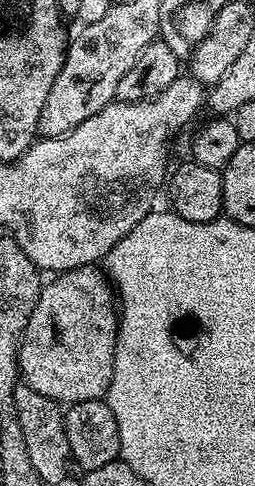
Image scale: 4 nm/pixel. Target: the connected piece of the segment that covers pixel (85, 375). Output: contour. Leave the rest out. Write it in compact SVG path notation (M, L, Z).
M100 266L60 272L44 284L18 349L20 378L62 405L105 399L113 376L119 300Z

